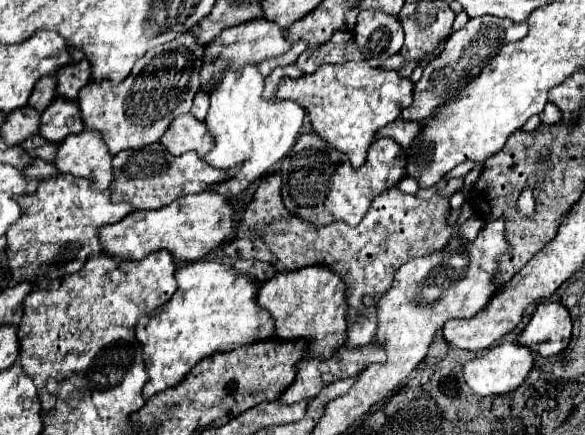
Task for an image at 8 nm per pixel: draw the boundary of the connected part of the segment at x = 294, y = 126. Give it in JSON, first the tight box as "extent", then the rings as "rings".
{"extent":[205,65,303,197],"rings":[[[245,65],[241,71],[227,69],[211,91],[211,107],[205,123],[215,137],[215,147],[205,155],[205,159],[219,169],[241,167],[235,171],[233,179],[213,187],[225,197],[239,195],[251,181],[261,177],[271,165],[285,157],[303,127],[303,107],[297,101],[263,99],[263,81],[265,79],[257,65]]]}

